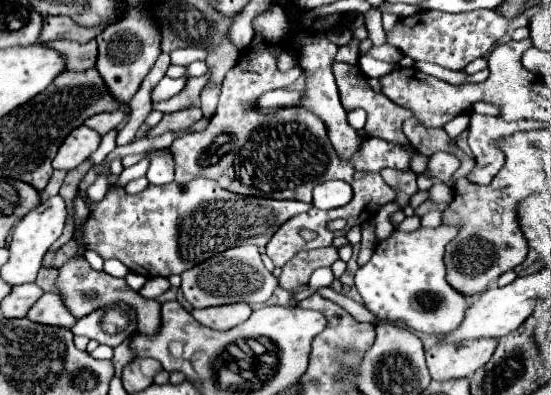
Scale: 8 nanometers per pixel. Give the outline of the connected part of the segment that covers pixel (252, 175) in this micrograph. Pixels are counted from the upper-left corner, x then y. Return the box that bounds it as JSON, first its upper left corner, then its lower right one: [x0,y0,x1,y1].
[166,36,416,226]

